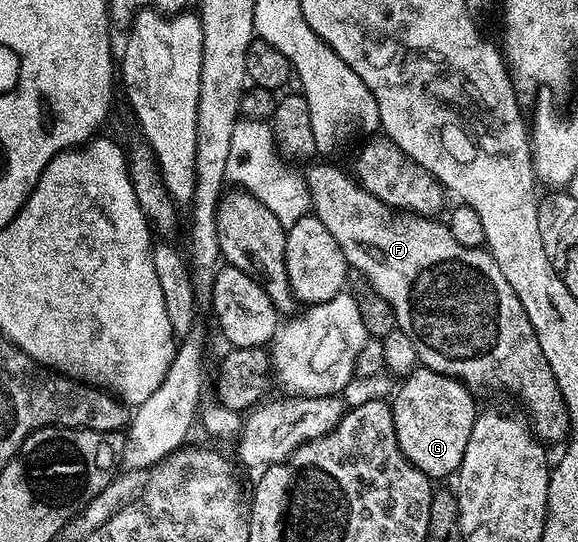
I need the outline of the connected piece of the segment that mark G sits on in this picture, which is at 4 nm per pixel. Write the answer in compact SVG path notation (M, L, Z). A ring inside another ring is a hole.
M423 367L413 369L401 381L390 406L402 455L429 479L451 478L460 468L462 455L466 455L466 443L470 443L470 431L476 422L478 406L473 392L458 379Z

